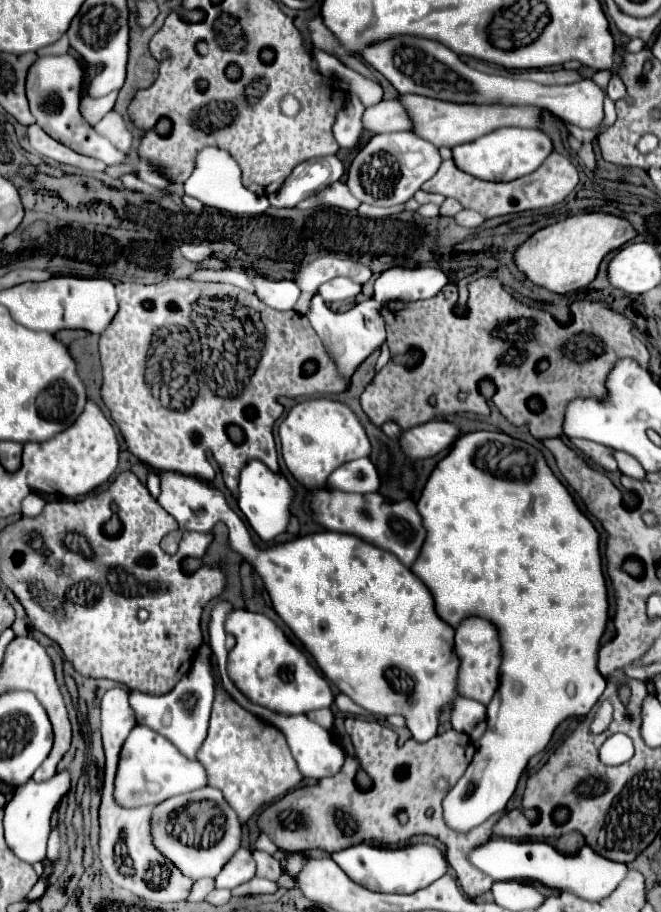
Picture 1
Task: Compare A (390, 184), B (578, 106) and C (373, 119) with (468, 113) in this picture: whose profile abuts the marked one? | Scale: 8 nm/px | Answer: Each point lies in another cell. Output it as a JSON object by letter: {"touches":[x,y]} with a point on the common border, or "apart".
{"A":{"touches":[424,139]},"B":{"touches":[468,104]},"C":{"touches":[405,112]}}

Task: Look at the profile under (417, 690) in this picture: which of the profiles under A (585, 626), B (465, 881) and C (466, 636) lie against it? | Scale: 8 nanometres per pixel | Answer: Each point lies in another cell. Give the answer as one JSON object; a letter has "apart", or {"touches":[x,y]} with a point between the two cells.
{"A":{"touches":[432,599]},"B":{"touches":[426,740]},"C":{"touches":[456,676]}}

